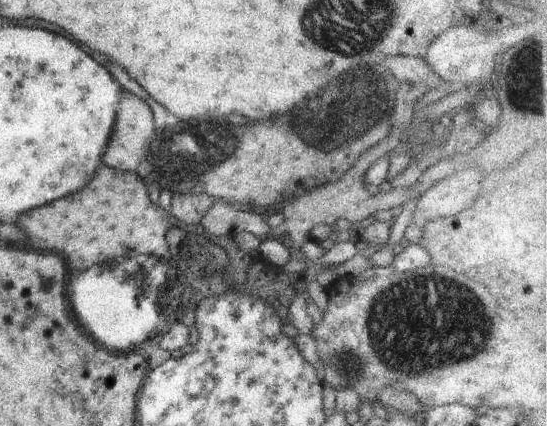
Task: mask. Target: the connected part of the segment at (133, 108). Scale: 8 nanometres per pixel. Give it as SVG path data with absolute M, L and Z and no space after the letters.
M123 91L121 105L118 109L115 123L111 132L111 139L103 153L103 163L125 172L135 173L139 164L147 159L145 151L153 147L154 118L153 111L145 101L141 101L135 94Z

